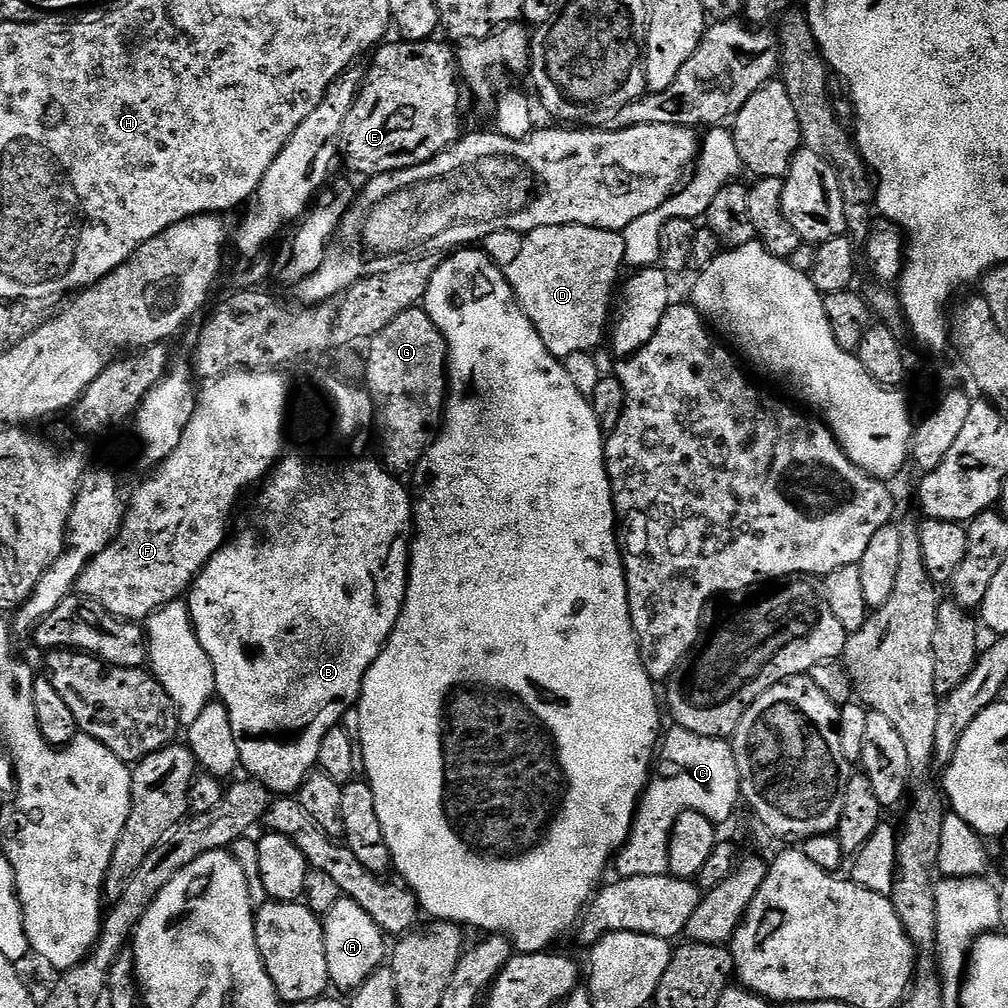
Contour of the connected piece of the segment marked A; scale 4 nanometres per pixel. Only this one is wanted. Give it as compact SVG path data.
M342 898L322 917L322 923L326 938L326 970L329 981L335 987L337 984L342 991L351 993L361 988L379 968L385 967L390 952L389 945L384 945L386 934L378 922L374 922L374 918L358 906L358 902Z

